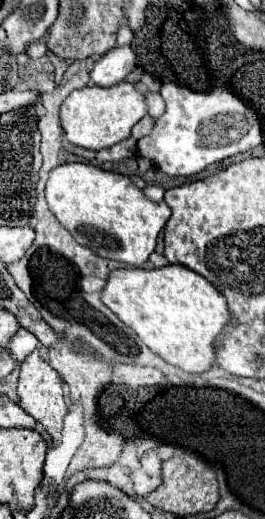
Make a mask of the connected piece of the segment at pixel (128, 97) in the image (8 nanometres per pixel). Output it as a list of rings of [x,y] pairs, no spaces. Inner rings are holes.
[[[119,82],[117,86],[111,86],[111,88],[85,86],[85,88],[73,90],[59,108],[59,122],[71,144],[99,152],[103,148],[109,148],[129,138],[131,128],[145,114],[147,110],[145,110],[143,94],[137,92],[131,82]]]

